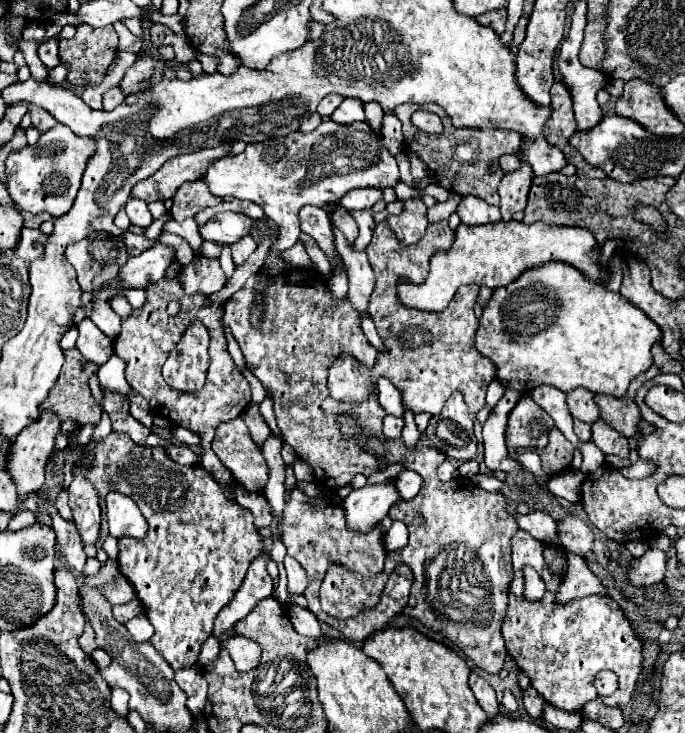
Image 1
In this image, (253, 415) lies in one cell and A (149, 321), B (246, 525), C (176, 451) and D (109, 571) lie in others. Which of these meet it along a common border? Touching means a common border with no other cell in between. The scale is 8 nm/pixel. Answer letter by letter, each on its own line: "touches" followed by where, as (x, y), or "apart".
A: touches (246, 408)
B: apart
C: apart
D: apart

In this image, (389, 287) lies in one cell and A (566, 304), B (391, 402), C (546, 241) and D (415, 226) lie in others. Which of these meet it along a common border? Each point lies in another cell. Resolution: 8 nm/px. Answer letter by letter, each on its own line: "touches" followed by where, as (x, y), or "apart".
A: touches (481, 352)
B: touches (395, 386)
C: touches (425, 280)
D: touches (400, 240)

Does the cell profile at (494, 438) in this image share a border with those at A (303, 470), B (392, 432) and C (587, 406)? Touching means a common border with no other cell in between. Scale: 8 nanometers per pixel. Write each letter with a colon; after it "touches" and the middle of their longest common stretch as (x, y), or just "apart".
A: apart
B: apart
C: apart

